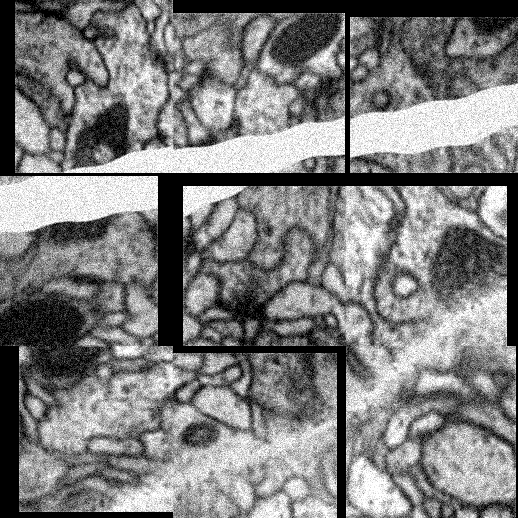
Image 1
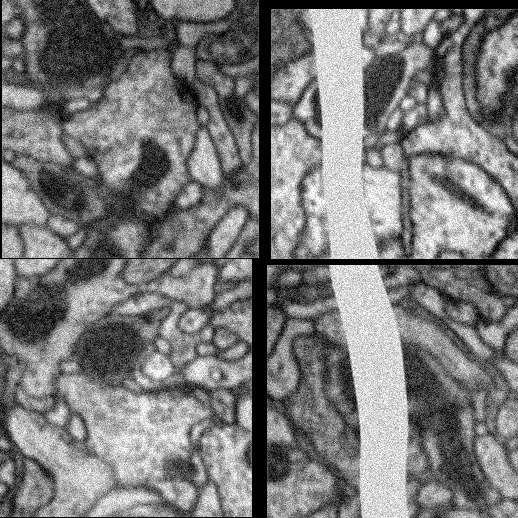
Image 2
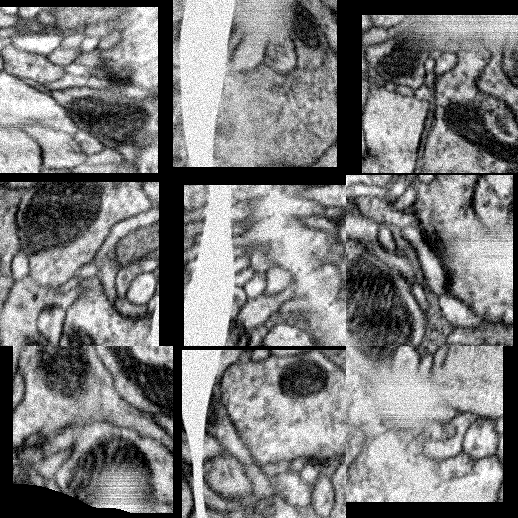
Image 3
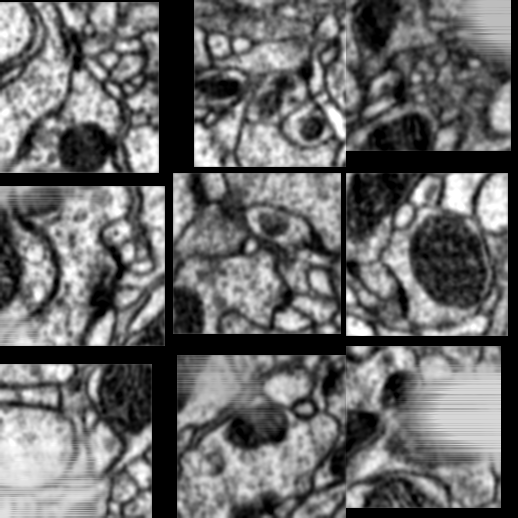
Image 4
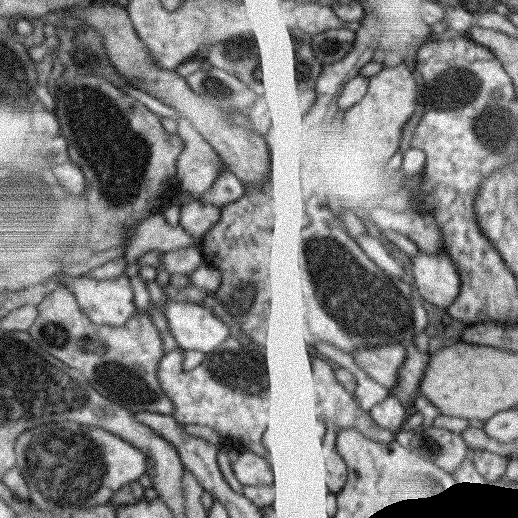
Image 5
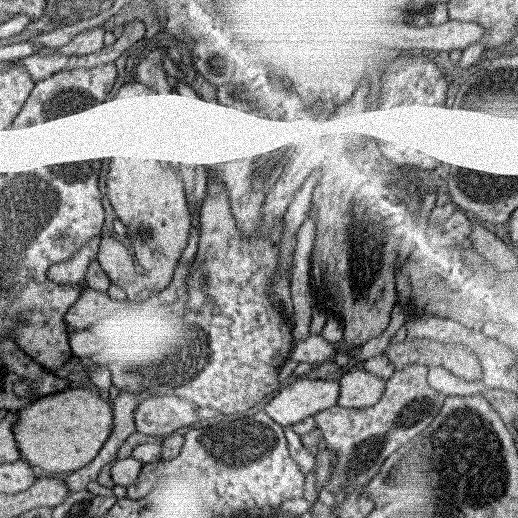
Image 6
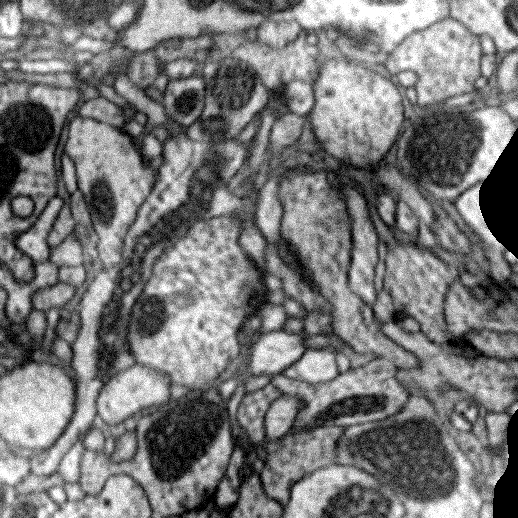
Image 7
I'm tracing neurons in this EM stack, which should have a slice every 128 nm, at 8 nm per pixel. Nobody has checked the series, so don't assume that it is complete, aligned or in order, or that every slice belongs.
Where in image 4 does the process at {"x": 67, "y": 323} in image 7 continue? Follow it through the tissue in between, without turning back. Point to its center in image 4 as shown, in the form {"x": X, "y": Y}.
{"x": 160, "y": 297}

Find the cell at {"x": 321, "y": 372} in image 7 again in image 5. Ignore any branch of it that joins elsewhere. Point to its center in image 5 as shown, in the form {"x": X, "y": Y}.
{"x": 109, "y": 304}

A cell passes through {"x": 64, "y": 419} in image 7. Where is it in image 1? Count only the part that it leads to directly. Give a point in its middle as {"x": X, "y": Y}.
{"x": 463, "y": 460}

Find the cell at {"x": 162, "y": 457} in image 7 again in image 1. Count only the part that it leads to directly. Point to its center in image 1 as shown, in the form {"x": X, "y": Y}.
{"x": 193, "y": 445}

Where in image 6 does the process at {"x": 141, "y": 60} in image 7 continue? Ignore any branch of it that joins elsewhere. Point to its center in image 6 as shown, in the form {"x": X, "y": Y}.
{"x": 149, "y": 71}

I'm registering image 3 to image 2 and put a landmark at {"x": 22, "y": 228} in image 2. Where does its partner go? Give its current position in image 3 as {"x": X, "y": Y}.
{"x": 51, "y": 139}

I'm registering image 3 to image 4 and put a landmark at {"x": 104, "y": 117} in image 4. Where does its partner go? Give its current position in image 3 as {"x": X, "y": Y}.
{"x": 455, "y": 90}

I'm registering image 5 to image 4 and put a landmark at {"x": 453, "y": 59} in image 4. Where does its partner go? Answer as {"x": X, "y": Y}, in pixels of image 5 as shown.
{"x": 25, "y": 20}

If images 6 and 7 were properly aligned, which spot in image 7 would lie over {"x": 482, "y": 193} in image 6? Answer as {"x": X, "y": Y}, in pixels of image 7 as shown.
{"x": 425, "y": 175}

